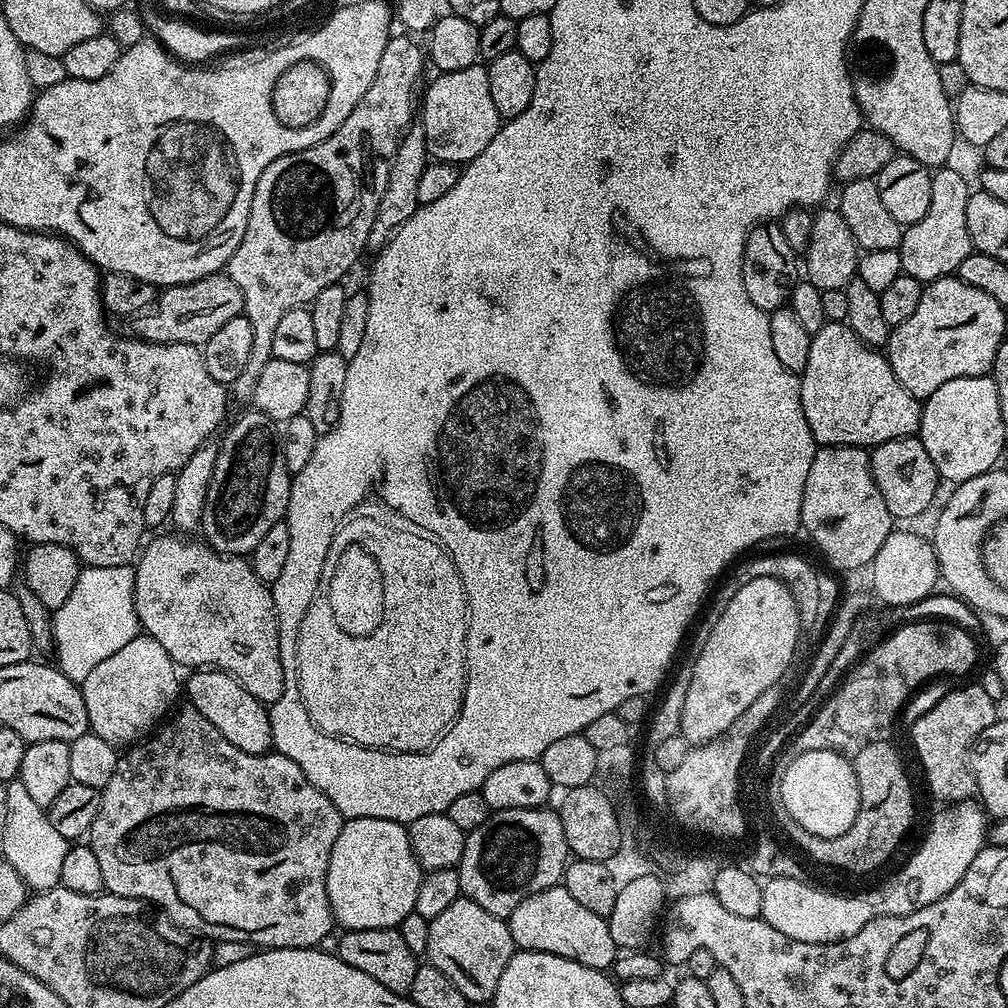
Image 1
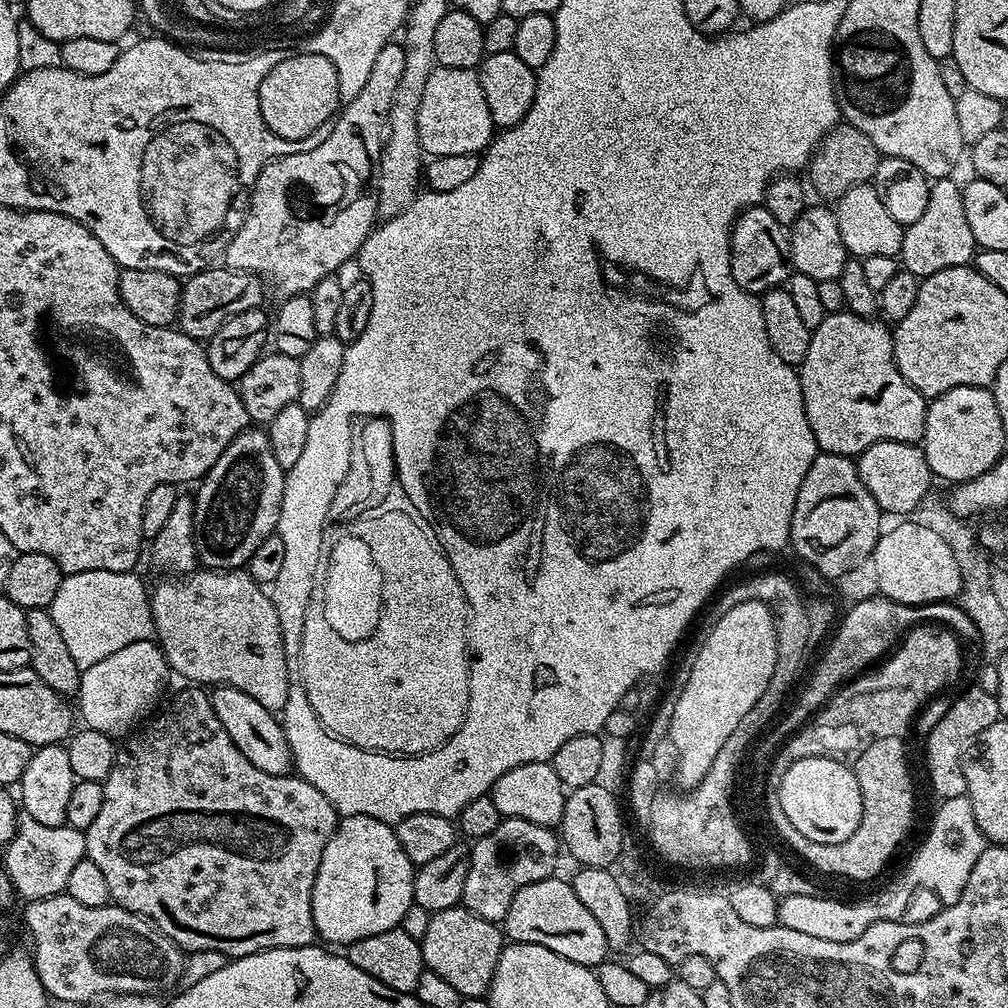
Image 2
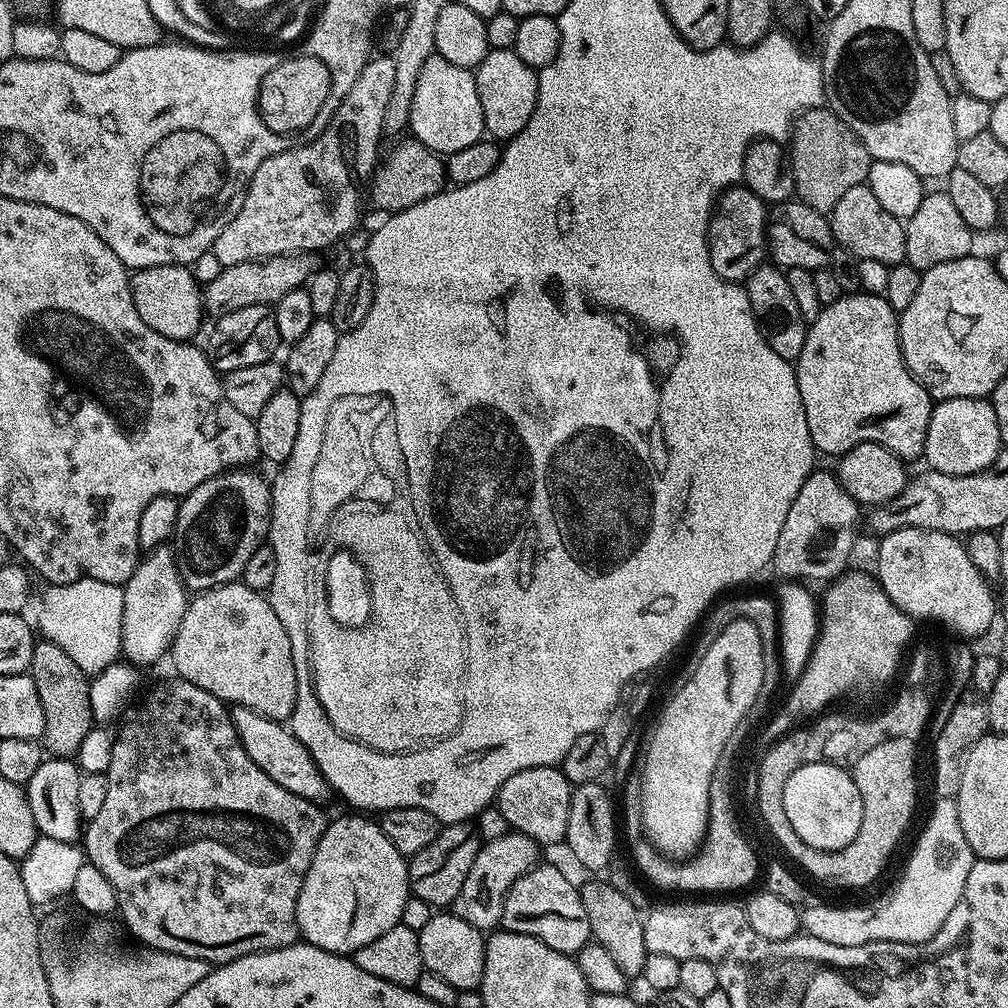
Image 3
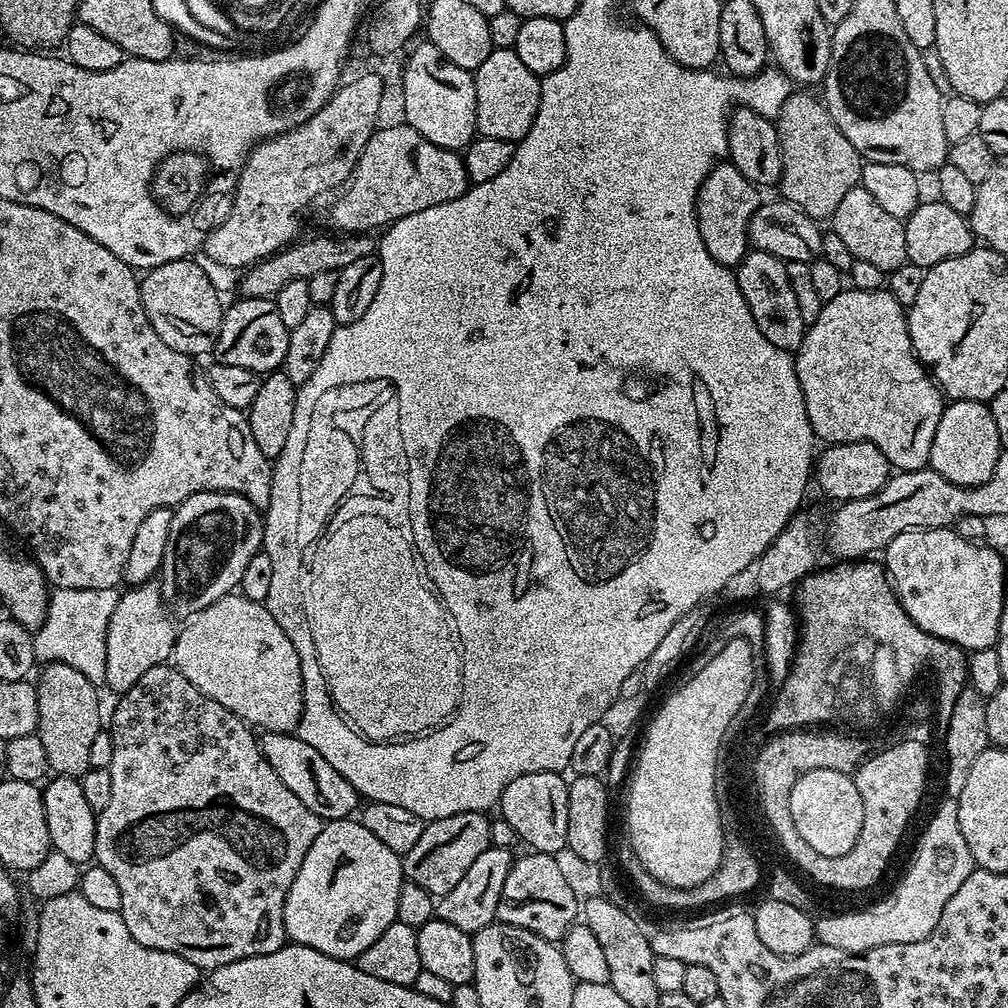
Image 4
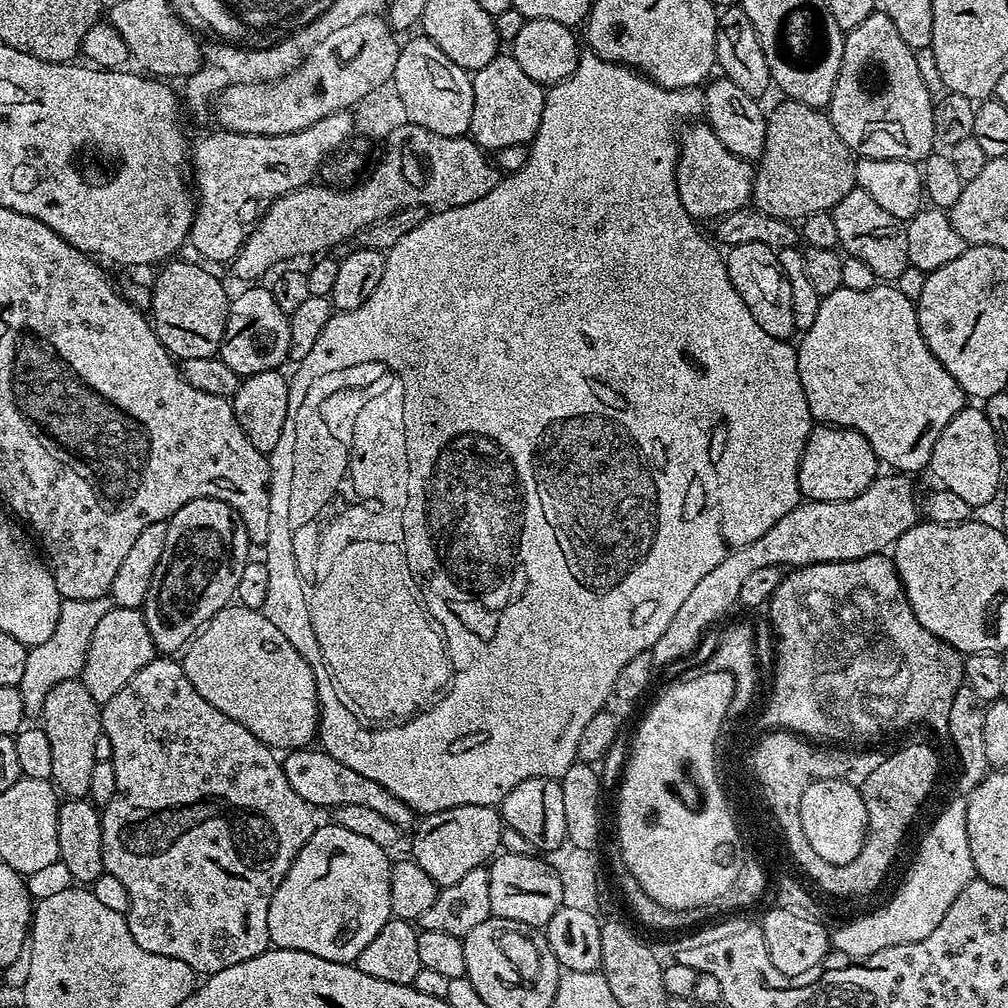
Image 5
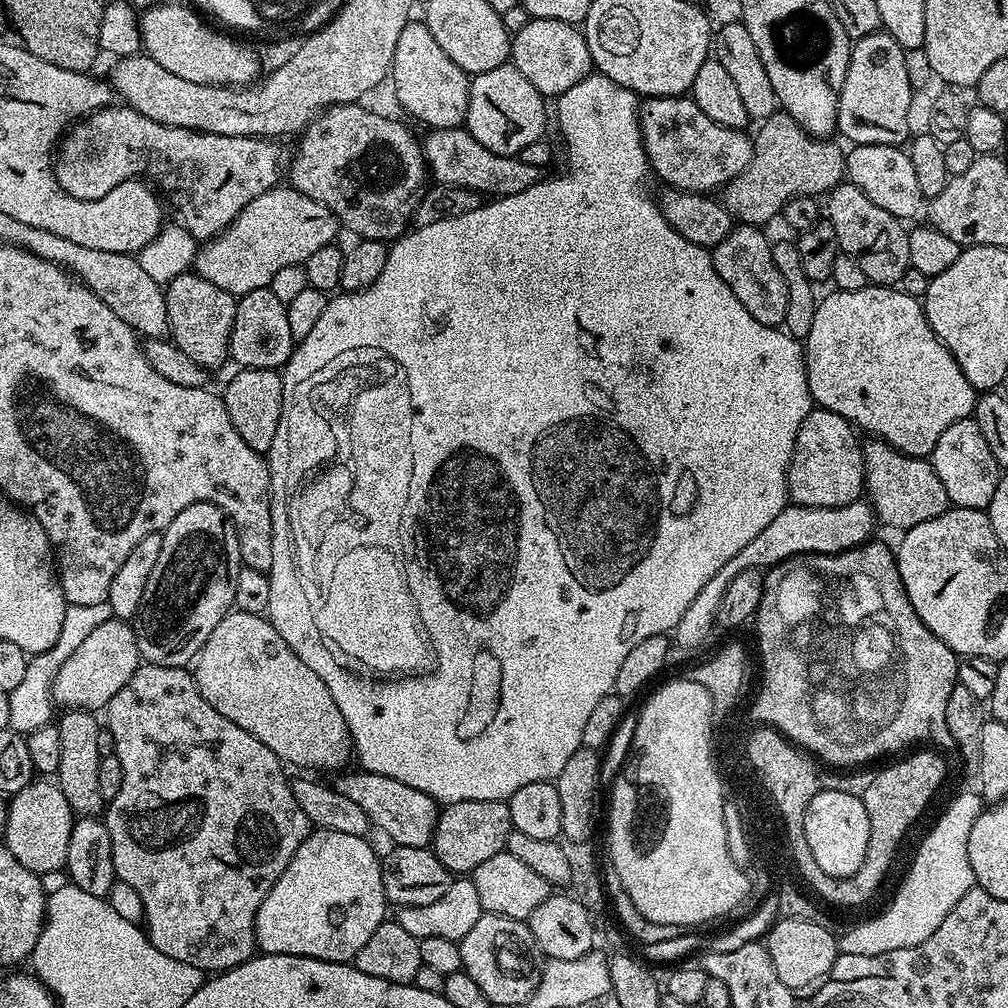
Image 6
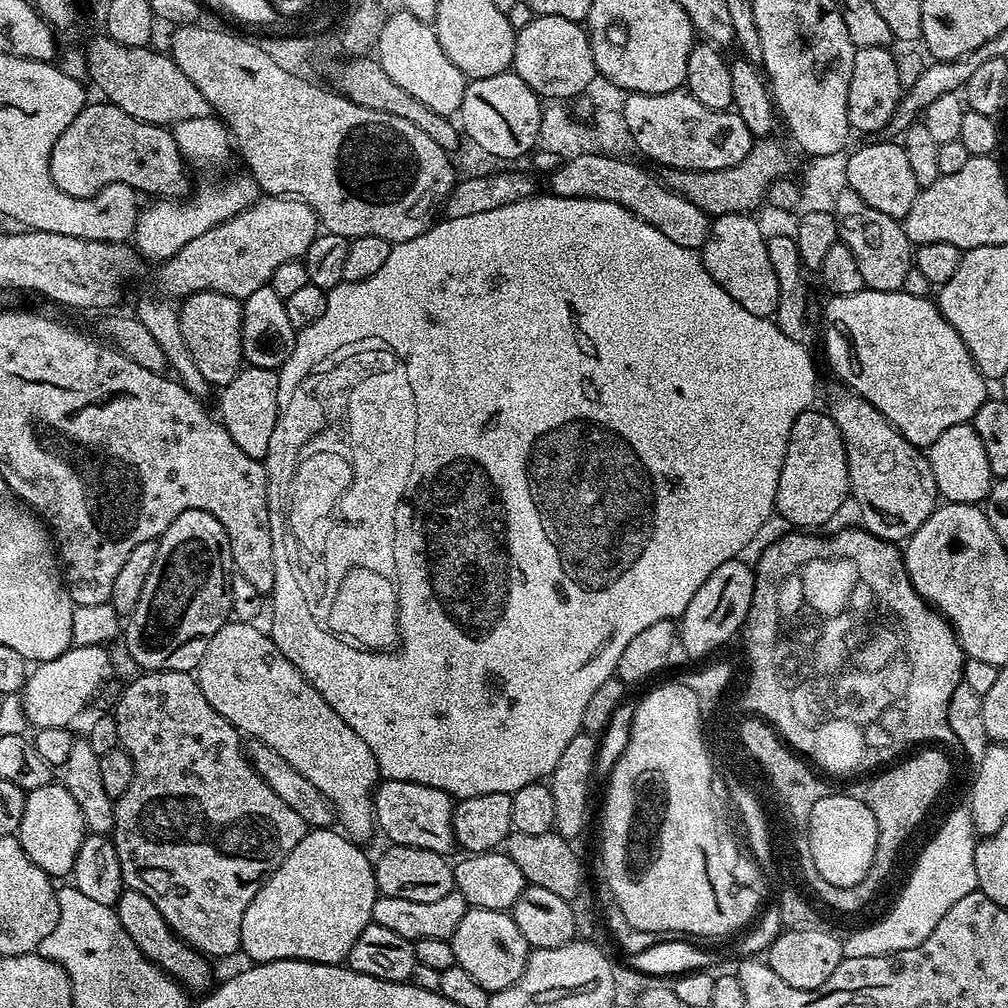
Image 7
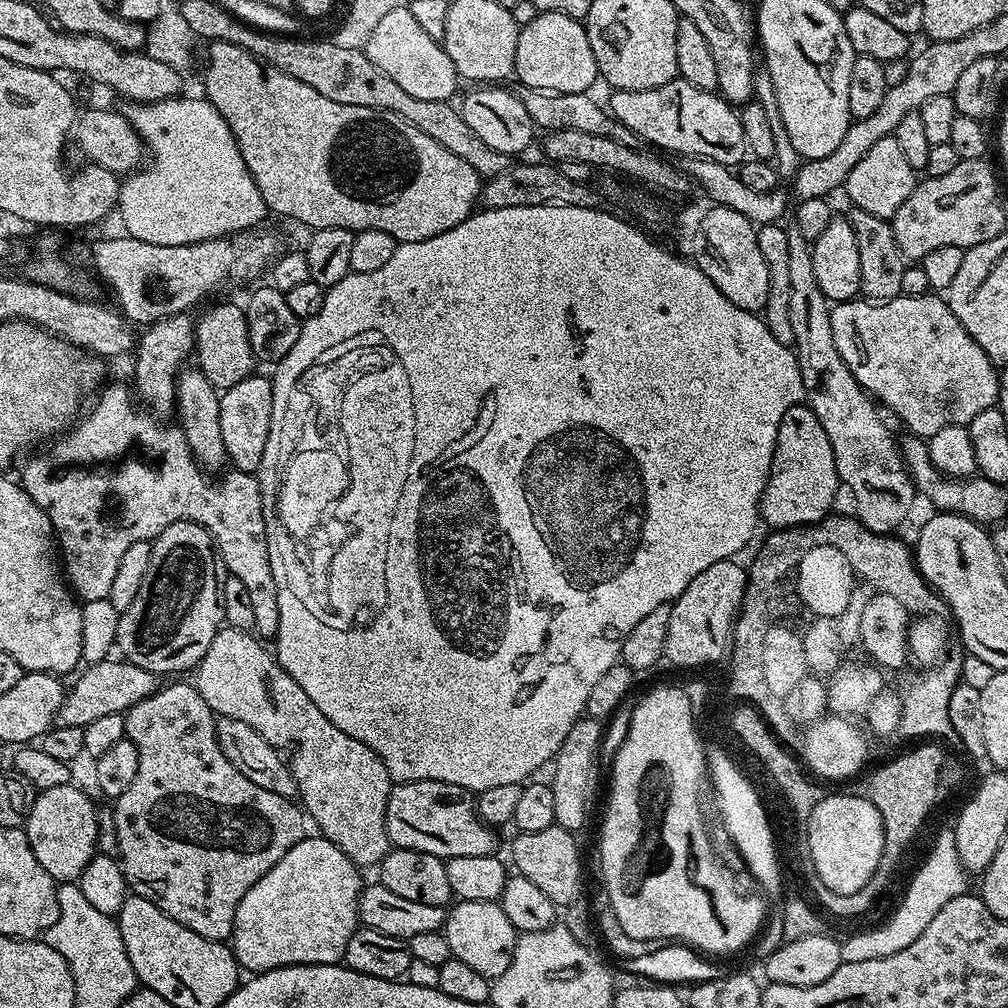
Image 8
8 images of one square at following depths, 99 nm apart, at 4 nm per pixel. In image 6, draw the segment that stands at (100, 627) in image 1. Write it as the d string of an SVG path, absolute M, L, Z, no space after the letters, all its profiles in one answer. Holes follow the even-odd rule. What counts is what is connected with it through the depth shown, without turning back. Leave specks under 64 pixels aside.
M106 602L94 606L68 605L66 618L62 618L62 631L58 634L58 642L54 642L54 646L50 646L50 650L35 653L29 659L26 674L22 677L21 684L14 686L14 690L8 693L8 701L10 702L9 728L21 734L27 734L33 732L35 728L41 728L43 724L49 723L53 719L52 683L58 670L62 670L62 664L66 662L66 658L70 658L70 654L74 654L74 650L78 650L78 646L82 646L82 642L86 642L87 636L93 630L98 630L98 626L102 626L102 622L111 619L113 619L112 611Z

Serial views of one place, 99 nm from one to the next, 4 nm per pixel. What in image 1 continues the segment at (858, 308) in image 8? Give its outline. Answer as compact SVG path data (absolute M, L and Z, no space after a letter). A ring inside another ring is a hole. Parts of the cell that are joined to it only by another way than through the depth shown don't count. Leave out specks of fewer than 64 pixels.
M825 322L822 330L814 333L810 354L806 358L806 370L800 376L800 393L806 422L810 422L810 430L820 446L849 444L871 450L882 442L915 436L920 430L921 401L912 396L910 390L902 386L902 382L898 382L894 370L888 364L887 355L863 344L858 334L854 334L854 330L850 330L844 322Z

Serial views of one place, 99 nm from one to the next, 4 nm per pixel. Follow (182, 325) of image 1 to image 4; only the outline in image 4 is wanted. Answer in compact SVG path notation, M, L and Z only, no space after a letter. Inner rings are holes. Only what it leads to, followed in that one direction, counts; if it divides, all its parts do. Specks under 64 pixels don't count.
M372 234L331 235L312 236L309 240L301 239L299 242L293 242L272 256L267 256L265 260L251 265L241 275L245 276L240 280L239 295L244 298L275 297L276 292L282 290L282 286L286 286L286 282L291 280L308 281L310 278L314 278L314 274L322 274L323 272L338 273L346 266L350 266L350 262L356 261L357 258L373 255L378 248L377 237Z

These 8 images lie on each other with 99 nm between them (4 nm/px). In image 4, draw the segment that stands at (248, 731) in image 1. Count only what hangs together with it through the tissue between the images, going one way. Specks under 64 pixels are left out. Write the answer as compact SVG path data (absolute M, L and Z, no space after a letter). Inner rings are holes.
M264 732L259 741L262 754L266 762L270 762L274 774L278 774L278 778L286 782L286 787L311 812L318 814L321 821L347 820L357 811L358 794L354 786L350 786L350 782L346 782L346 778L342 778L342 774L338 774L338 770L334 770L334 766L330 766L330 762L326 762L318 750L314 750L314 746L286 732Z

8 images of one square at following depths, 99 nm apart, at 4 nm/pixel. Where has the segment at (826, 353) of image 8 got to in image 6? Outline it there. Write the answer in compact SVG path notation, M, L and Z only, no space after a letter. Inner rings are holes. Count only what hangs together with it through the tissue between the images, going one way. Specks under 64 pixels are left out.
M879 438L869 441L863 445L864 492L879 523L881 520L888 528L907 530L918 526L918 522L930 522L930 518L938 518L938 514L948 511L946 490L927 459L902 454Z

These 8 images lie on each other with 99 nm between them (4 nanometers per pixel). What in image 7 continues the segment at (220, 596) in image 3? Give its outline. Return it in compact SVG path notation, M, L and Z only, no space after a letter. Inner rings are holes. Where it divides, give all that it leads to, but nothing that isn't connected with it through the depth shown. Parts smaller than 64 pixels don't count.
M229 622L220 627L214 638L210 638L206 654L194 672L202 694L206 694L206 702L210 702L210 706L214 706L214 710L218 710L218 714L222 714L222 718L226 718L226 722L230 722L245 737L260 740L278 750L278 754L282 754L282 758L286 758L286 762L290 762L302 778L314 782L314 786L318 786L318 790L332 800L339 827L348 839L365 842L371 838L372 828L374 832L377 827L374 793L381 779L378 762L370 746L366 746L366 742L362 742L362 738L358 738L358 734L354 734L354 730L338 718L330 702L326 702L326 698L322 698L322 694L306 682L294 662L290 662L290 658L276 648L271 635L265 629L263 632L256 627L260 626L252 622Z

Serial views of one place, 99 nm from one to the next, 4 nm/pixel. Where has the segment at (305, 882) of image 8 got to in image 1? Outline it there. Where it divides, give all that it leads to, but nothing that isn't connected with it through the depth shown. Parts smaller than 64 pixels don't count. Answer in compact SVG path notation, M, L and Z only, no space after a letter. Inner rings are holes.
M353 816L345 819L340 826L334 850L330 850L330 866L326 870L326 894L330 898L332 919L341 929L378 930L396 928L406 914L416 911L418 886L422 879L420 863L414 858L410 838L405 825L386 818Z

